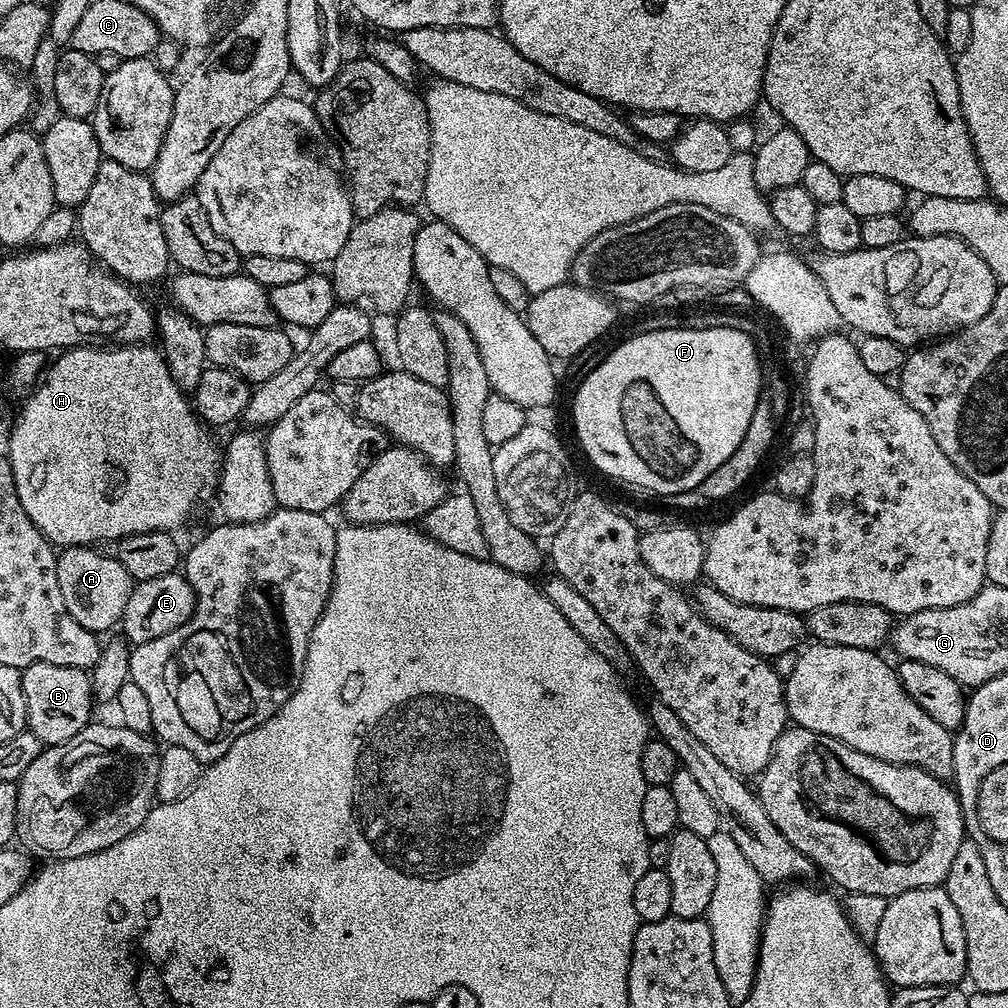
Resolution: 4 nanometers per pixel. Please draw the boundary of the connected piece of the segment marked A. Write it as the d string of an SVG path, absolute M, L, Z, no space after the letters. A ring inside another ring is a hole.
M68 546L57 555L58 586L62 586L62 598L66 598L66 610L74 614L78 626L104 634L107 628L116 628L126 610L126 602L132 593L132 576L115 555L107 556L92 546Z

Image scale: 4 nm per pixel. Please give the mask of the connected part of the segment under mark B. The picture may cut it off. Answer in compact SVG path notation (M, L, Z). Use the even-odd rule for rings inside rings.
M34 662L21 671L20 677L28 711L26 728L38 737L41 745L51 746L66 742L93 719L92 677L85 669L54 666L50 662Z

